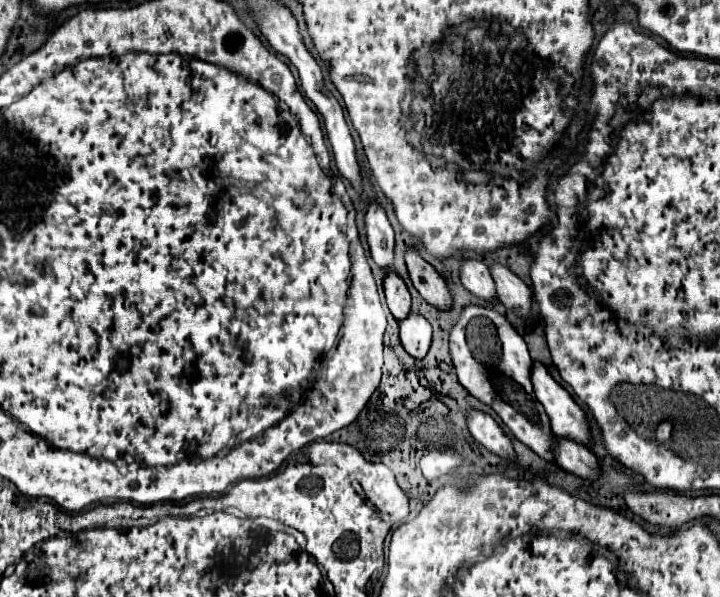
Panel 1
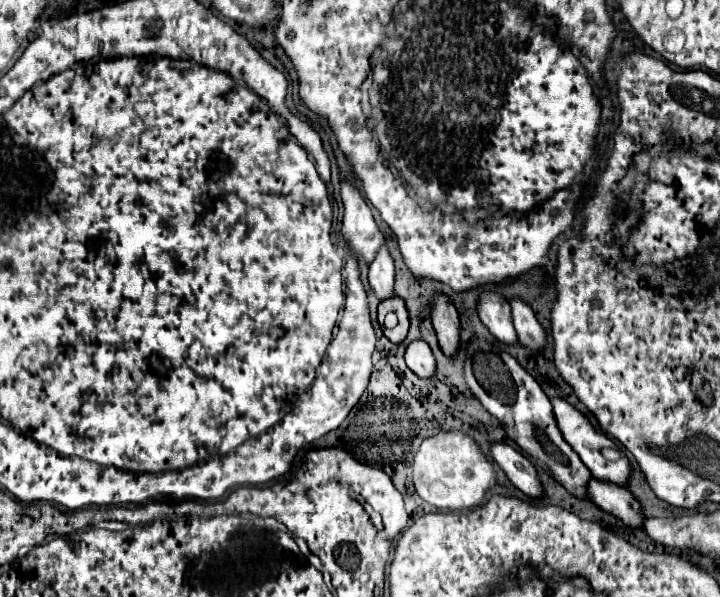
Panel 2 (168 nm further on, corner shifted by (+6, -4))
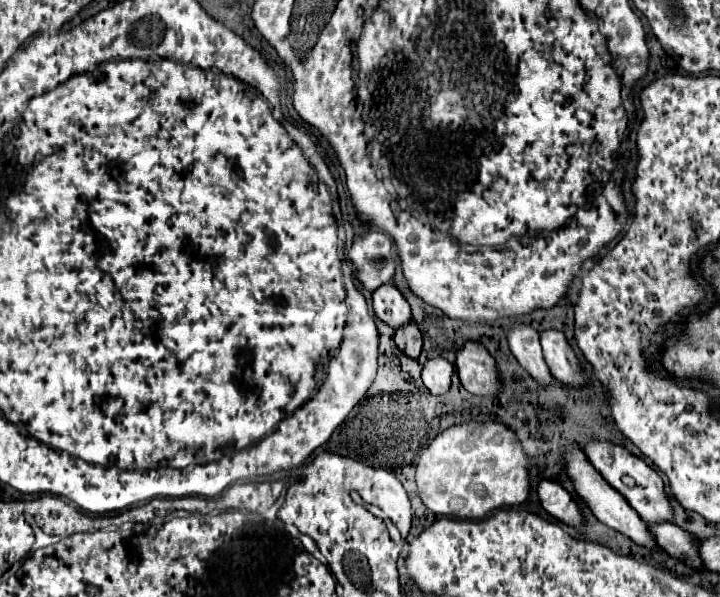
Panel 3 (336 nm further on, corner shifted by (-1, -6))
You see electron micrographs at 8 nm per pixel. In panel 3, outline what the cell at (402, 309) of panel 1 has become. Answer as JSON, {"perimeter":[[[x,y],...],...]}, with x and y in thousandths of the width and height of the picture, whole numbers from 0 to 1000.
{"perimeter":[[[565,539],[565,546],[557,546],[554,553],[549,553],[549,576],[554,580],[554,586],[560,593],[579,603],[585,580],[588,580],[588,566],[585,566],[576,539]]]}

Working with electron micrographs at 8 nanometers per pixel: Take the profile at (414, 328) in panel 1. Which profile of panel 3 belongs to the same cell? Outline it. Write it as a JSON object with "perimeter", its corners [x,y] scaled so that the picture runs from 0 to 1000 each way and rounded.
{"perimeter":[[[596,600],[588,610],[588,643],[601,657],[601,660],[615,660],[626,647],[626,626],[629,626],[629,610],[621,606],[618,600]]]}

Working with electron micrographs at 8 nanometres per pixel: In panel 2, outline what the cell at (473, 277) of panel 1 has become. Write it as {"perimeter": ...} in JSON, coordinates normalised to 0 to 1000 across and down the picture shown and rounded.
{"perimeter":[[[686,489],[669,492],[667,509],[664,509],[664,529],[692,573],[697,573],[697,576],[719,573],[719,559],[711,543],[708,513],[697,496],[692,496]]]}

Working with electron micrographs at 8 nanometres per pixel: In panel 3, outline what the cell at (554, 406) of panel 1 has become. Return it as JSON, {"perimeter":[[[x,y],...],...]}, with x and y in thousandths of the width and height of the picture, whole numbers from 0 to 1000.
{"perimeter":[[[815,737],[810,747],[813,764],[818,774],[826,781],[826,787],[835,791],[835,797],[874,841],[876,851],[885,854],[885,861],[893,868],[893,874],[907,878],[907,874],[932,874],[932,848],[921,821],[921,804],[918,797],[899,781],[890,767],[879,764],[871,750],[846,740],[846,737]]]}

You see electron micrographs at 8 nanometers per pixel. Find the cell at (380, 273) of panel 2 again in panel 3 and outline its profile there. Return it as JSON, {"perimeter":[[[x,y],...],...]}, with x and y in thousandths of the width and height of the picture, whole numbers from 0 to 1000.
{"perimeter":[[[546,469],[535,472],[532,479],[526,479],[526,486],[518,489],[518,519],[521,529],[538,539],[543,549],[554,549],[571,536],[571,516]]]}

